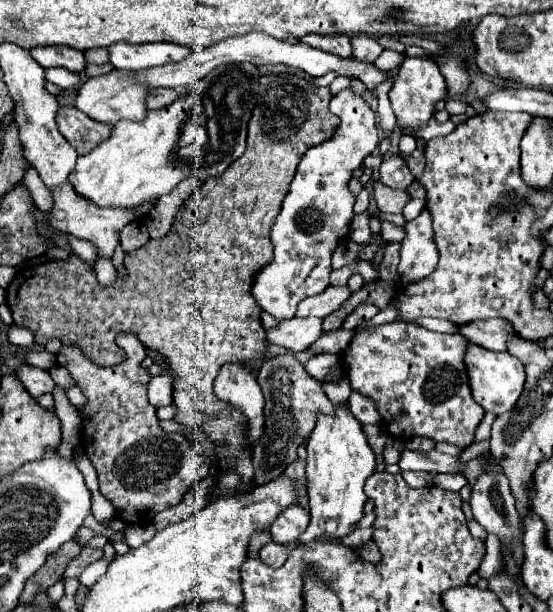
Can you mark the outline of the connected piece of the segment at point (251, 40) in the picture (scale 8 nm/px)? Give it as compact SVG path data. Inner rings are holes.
M249 32L245 36L225 38L223 42L217 42L217 44L207 46L207 48L195 48L183 62L159 66L159 68L153 68L153 70L139 70L139 72L133 72L133 74L135 74L137 82L143 82L143 84L147 84L151 88L159 88L159 86L181 88L181 86L189 86L189 84L205 78L211 70L215 70L221 64L237 64L237 62L251 62L255 66L261 66L261 64L287 64L287 66L303 70L305 74L309 74L313 78L325 76L327 72L335 72L335 74L351 78L351 80L353 78L361 80L369 90L373 90L375 86L383 84L389 78L387 72L377 70L375 64L371 64L371 62L359 62L355 58L341 58L341 56L329 54L325 50L313 48L309 44L277 40L277 38L273 38L269 34L263 34L263 32Z

